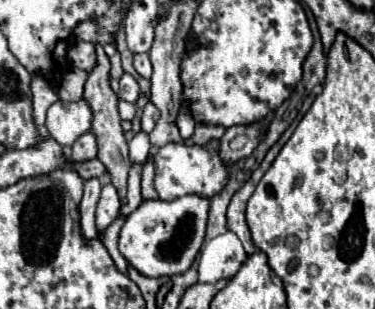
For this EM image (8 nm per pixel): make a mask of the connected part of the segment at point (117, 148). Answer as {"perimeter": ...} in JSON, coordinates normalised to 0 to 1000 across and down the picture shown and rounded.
{"perimeter":[[[259,146],[259,184],[264,184],[259,217],[237,236],[237,256],[227,269],[227,320],[232,320],[232,340],[243,346],[243,366],[248,366],[243,424],[253,430],[259,463],[264,463],[259,515],[285,540],[285,560],[296,573],[301,605],[312,612],[312,625],[323,638],[323,657],[339,657],[339,560],[344,560],[344,540],[349,540],[344,476],[339,476],[339,456],[333,456],[333,437],[328,437],[328,417],[323,417],[323,379],[317,379],[317,359],[312,359],[312,307],[291,282],[296,204],[291,204],[291,184],[275,172],[269,146]]]}

